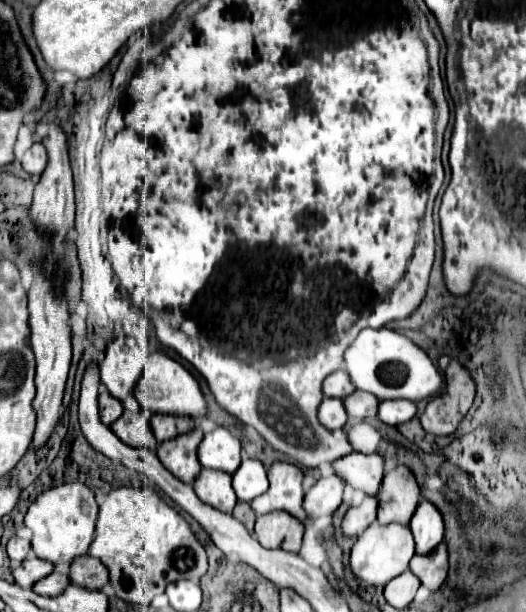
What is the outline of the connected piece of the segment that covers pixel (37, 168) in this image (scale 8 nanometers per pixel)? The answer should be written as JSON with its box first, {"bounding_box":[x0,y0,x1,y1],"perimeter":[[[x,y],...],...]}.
{"bounding_box":[22,142,48,174],"perimeter":[[[34,142],[32,148],[28,148],[22,156],[22,168],[28,172],[28,174],[42,174],[44,168],[46,168],[46,162],[48,162],[48,156],[46,156],[46,148],[40,144],[40,142]]]}

